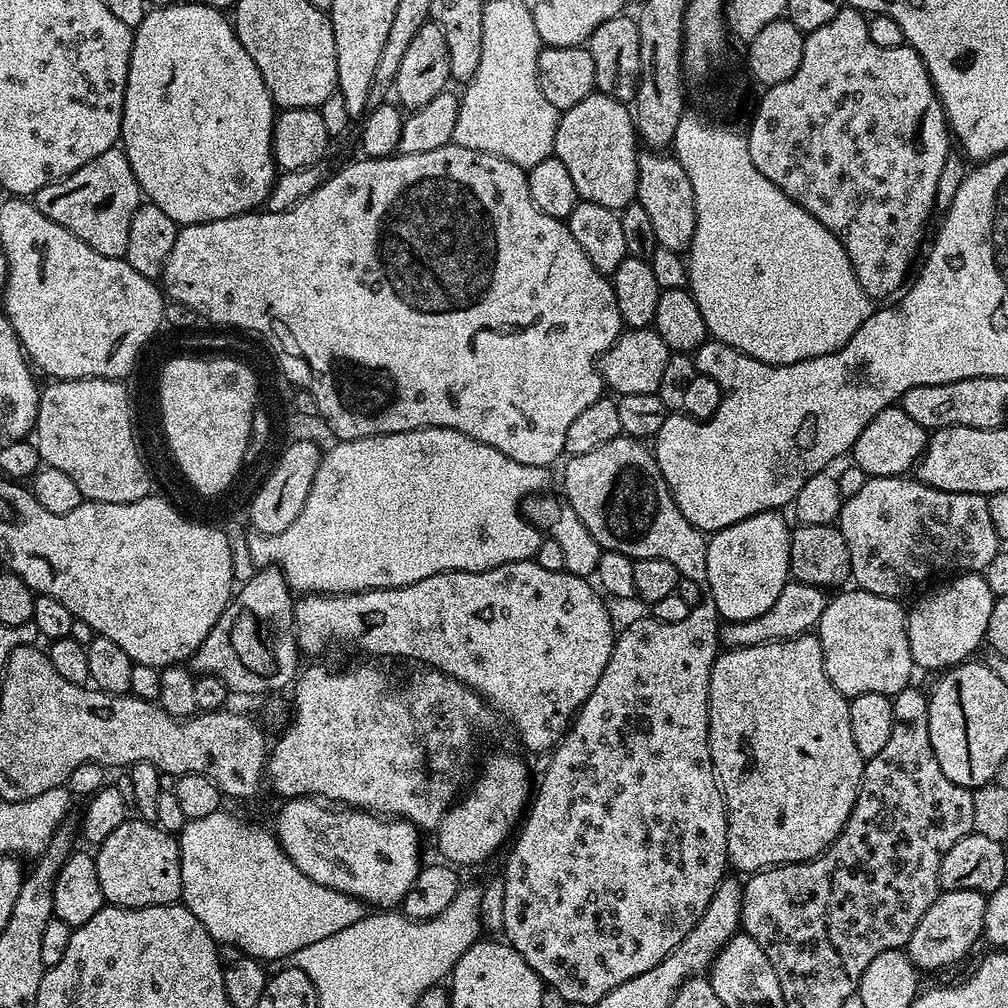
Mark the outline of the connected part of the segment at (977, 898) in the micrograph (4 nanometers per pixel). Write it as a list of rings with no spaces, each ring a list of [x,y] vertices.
[[[978,890],[941,891],[940,895],[922,914],[922,922],[914,926],[914,934],[908,939],[906,953],[921,973],[936,972],[956,964],[976,943],[981,943],[986,922],[987,895]]]

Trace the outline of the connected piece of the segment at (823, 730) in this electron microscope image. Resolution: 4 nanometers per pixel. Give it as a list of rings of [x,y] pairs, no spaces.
[[[805,634],[795,636],[792,640],[776,640],[773,644],[755,644],[749,648],[724,650],[717,655],[710,670],[708,741],[716,782],[724,796],[724,808],[728,811],[728,863],[733,869],[736,867],[743,874],[751,874],[763,872],[766,868],[777,868],[779,864],[804,864],[807,860],[815,860],[822,855],[840,837],[840,831],[844,829],[854,810],[866,763],[865,757],[858,754],[858,746],[854,746],[854,733],[850,731],[849,703],[849,697],[843,696],[826,674],[819,635]]]

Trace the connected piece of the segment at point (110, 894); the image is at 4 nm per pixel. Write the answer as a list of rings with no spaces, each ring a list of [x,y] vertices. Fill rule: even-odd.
[[[129,818],[124,820],[122,826],[118,826],[118,830],[114,830],[114,834],[110,834],[110,838],[106,838],[106,842],[99,844],[95,849],[94,855],[96,857],[96,869],[98,870],[98,886],[102,888],[102,894],[109,905],[118,908],[145,908],[146,906],[154,906],[155,904],[174,904],[181,899],[182,866],[180,865],[180,846],[177,837],[173,833],[164,832],[156,827],[155,823],[143,818]]]

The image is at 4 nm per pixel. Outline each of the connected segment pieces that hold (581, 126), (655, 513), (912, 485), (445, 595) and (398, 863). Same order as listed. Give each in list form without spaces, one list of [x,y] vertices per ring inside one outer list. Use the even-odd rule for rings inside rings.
[[[597,90],[560,116],[554,154],[562,166],[566,166],[580,200],[619,210],[636,200],[636,144],[638,146],[638,137],[629,105]]]
[[[618,435],[610,442],[598,446],[598,450],[590,450],[590,454],[568,456],[568,465],[564,468],[564,496],[567,507],[582,518],[582,526],[594,534],[601,549],[626,554],[633,560],[642,558],[662,558],[673,564],[680,571],[681,577],[690,578],[703,585],[708,579],[706,574],[706,550],[708,542],[702,533],[678,510],[670,490],[666,486],[666,478],[662,478],[662,470],[658,470],[653,449],[647,443],[632,439],[631,436]]]
[[[907,475],[865,479],[862,490],[845,499],[840,508],[838,527],[850,550],[851,579],[857,580],[863,591],[891,600],[904,598],[907,592],[922,587],[939,572],[983,573],[984,568],[990,566],[994,554],[1002,548],[994,522],[990,522],[987,496],[981,496],[979,492],[947,492],[926,486]]]
[[[531,559],[494,566],[485,572],[439,572],[401,588],[371,588],[343,596],[304,594],[294,604],[296,644],[305,657],[312,656],[308,658],[319,657],[316,655],[327,644],[337,640],[372,656],[385,652],[404,660],[411,656],[424,660],[420,662],[467,684],[499,715],[508,716],[530,751],[548,754],[563,740],[576,713],[598,686],[616,644],[618,632],[612,629],[605,597],[588,583],[583,576],[543,569]]]
[[[310,796],[288,798],[281,804],[274,827],[276,841],[306,878],[352,896],[364,906],[373,904],[376,910],[403,905],[422,867],[421,833],[415,824],[363,810],[331,812],[327,803]]]

